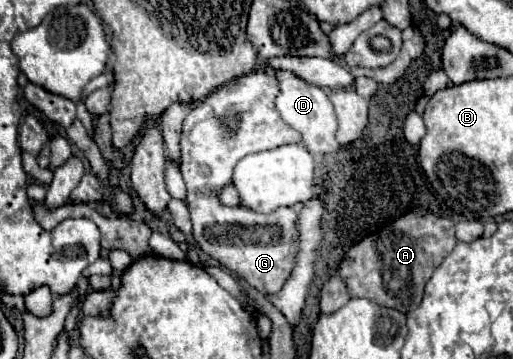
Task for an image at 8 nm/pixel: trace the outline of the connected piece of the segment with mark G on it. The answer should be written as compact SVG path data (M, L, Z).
M270 68L220 86L190 110L180 140L180 172L188 188L184 202L192 216L194 240L206 254L216 258L230 272L246 278L248 284L264 294L276 294L292 270L292 258L296 258L300 240L296 230L298 214L292 208L278 208L264 218L260 212L248 208L222 206L218 202L218 192L230 182L232 170L240 158L300 142L300 134L276 114L276 90L276 76Z

